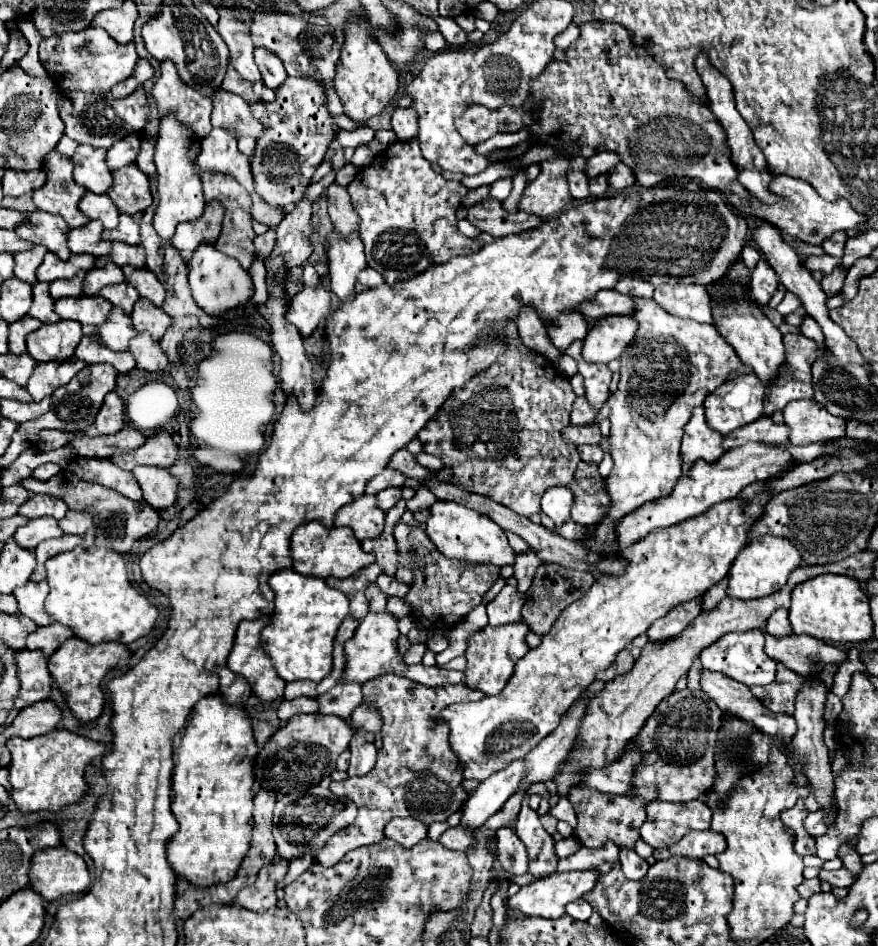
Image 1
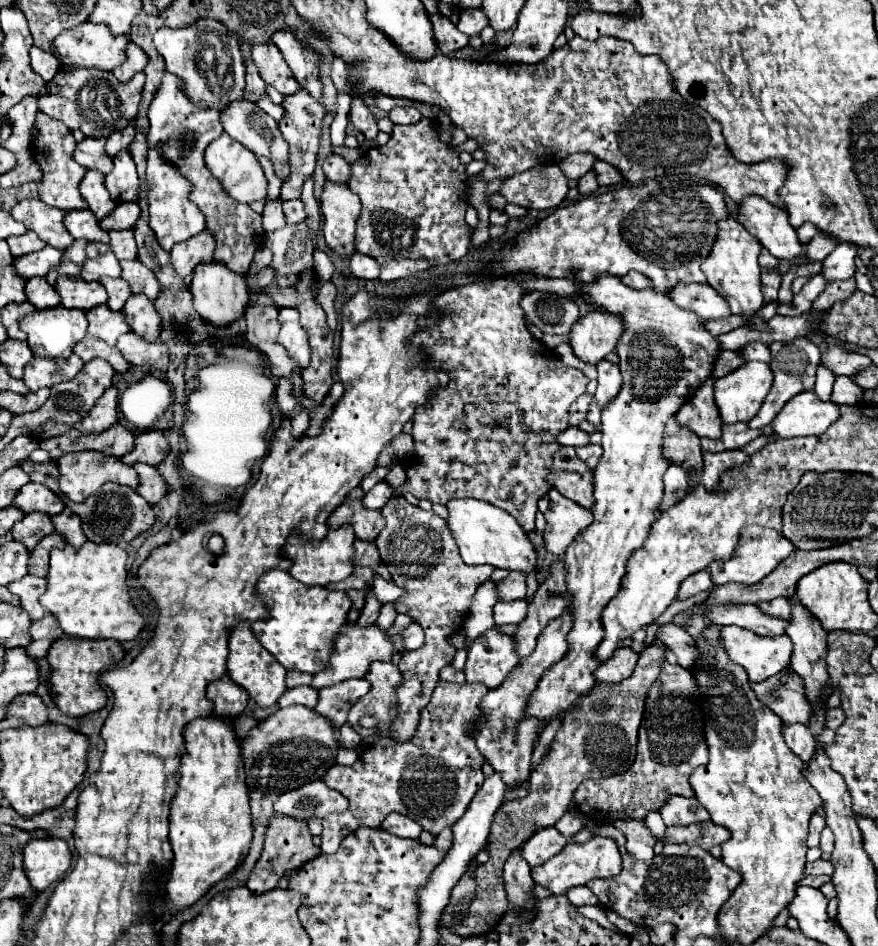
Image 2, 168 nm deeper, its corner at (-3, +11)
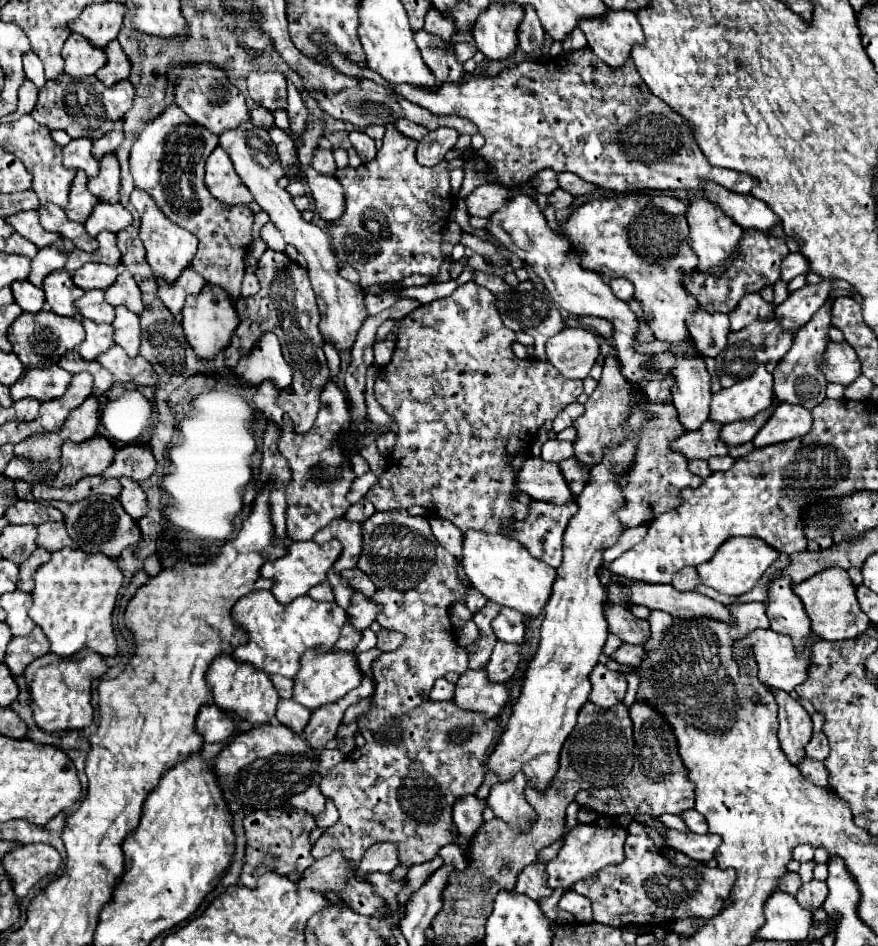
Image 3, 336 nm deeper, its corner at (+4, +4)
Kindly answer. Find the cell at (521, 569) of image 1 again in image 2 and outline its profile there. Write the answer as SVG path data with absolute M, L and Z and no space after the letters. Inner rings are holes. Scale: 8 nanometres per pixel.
M509 572L507 578L497 582L499 600L519 600L525 598L525 578L519 572Z

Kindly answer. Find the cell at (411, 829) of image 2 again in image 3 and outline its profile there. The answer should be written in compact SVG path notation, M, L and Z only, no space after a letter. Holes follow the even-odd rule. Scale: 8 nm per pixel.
M376 843L364 853L362 861L358 863L356 879L364 879L366 871L368 873L372 871L390 873L396 865L398 865L398 847L394 847L394 843Z

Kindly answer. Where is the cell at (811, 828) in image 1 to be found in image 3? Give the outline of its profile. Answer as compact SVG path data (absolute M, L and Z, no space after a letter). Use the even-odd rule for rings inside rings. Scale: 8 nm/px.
M798 845L798 847L792 851L792 859L800 861L800 863L814 859L814 847L812 847L812 845Z

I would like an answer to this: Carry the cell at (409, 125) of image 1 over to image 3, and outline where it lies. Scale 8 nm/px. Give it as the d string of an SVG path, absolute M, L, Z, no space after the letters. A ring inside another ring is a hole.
M398 119L398 121L394 123L394 127L398 127L400 133L404 133L406 137L412 137L412 139L422 139L422 137L428 133L426 127L418 125L418 123L412 123L412 121L408 121L408 119Z

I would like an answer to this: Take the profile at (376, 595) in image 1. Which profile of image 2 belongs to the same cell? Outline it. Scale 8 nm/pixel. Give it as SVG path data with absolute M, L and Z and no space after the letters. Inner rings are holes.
M369 592L367 594L367 598L365 598L365 606L363 606L363 610L361 610L361 614L359 614L359 618L357 618L357 626L371 626L371 624L375 624L375 620L377 620L377 616L379 616L379 602L377 602L377 598L373 596L373 592Z

